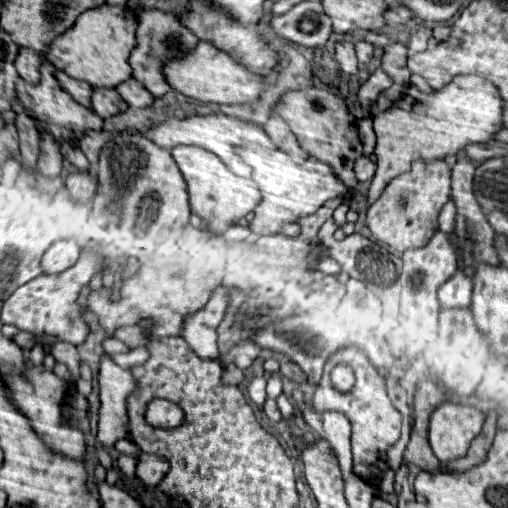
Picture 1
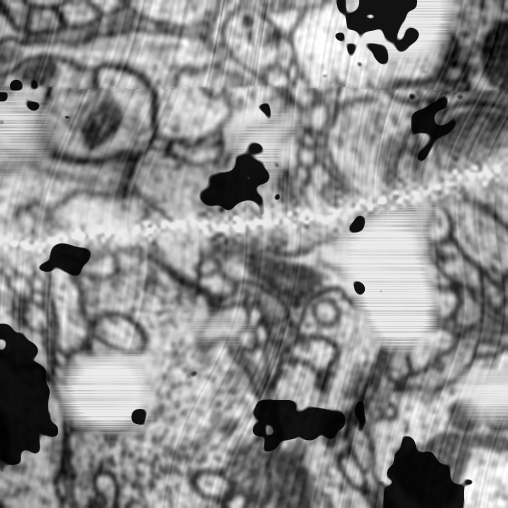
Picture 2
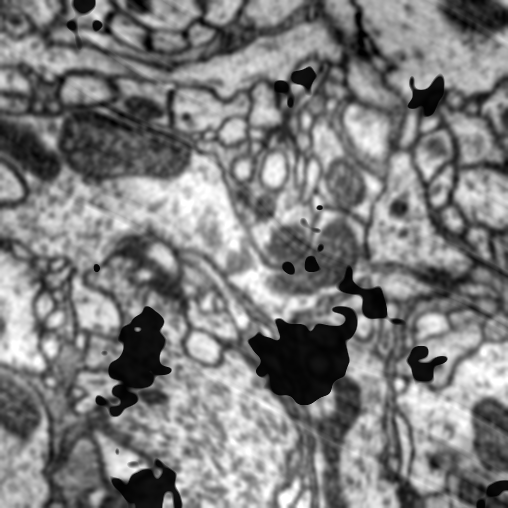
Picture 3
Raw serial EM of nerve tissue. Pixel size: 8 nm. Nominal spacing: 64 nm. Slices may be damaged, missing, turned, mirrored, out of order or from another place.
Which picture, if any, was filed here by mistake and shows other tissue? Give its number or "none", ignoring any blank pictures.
none

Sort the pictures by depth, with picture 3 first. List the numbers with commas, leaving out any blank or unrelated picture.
3, 2, 1

